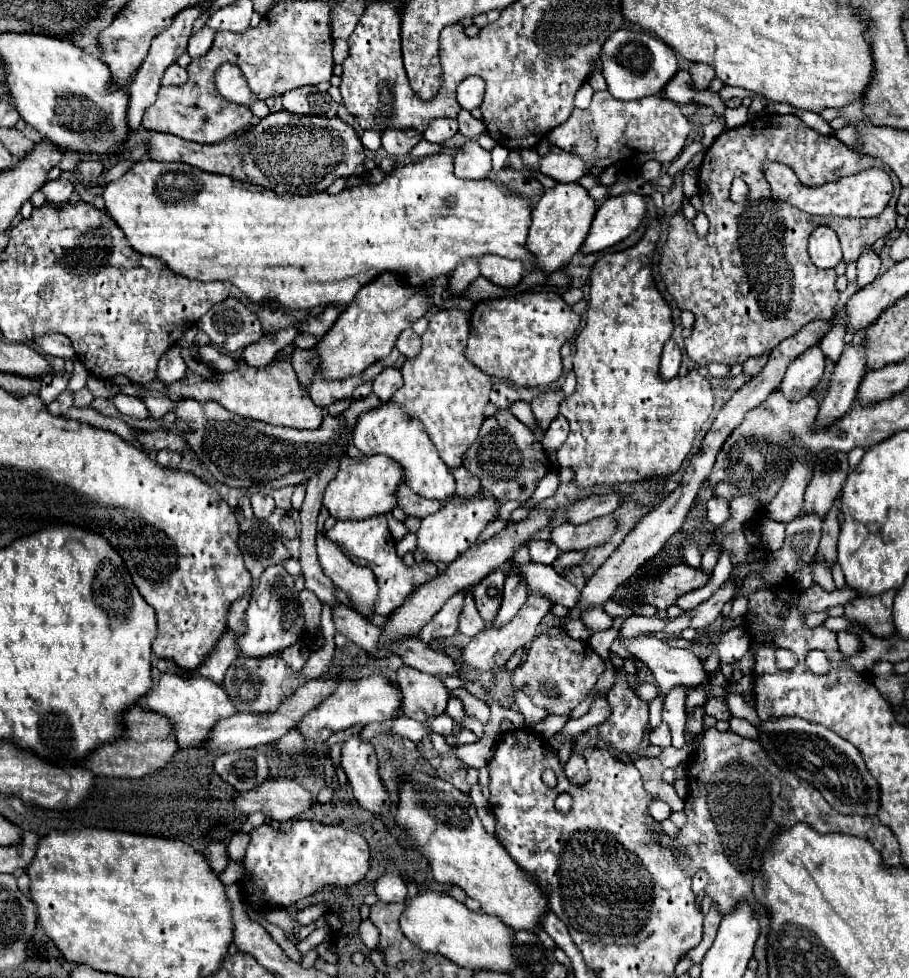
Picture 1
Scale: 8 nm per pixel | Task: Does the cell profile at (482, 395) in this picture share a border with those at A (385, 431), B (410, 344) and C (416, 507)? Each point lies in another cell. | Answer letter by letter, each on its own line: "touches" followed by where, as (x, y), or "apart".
A: touches (425, 430)
B: touches (420, 350)
C: apart

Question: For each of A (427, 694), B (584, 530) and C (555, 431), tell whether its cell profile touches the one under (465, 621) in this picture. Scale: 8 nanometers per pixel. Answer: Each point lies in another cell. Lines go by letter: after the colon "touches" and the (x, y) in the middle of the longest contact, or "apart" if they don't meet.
A: apart
B: apart
C: apart

